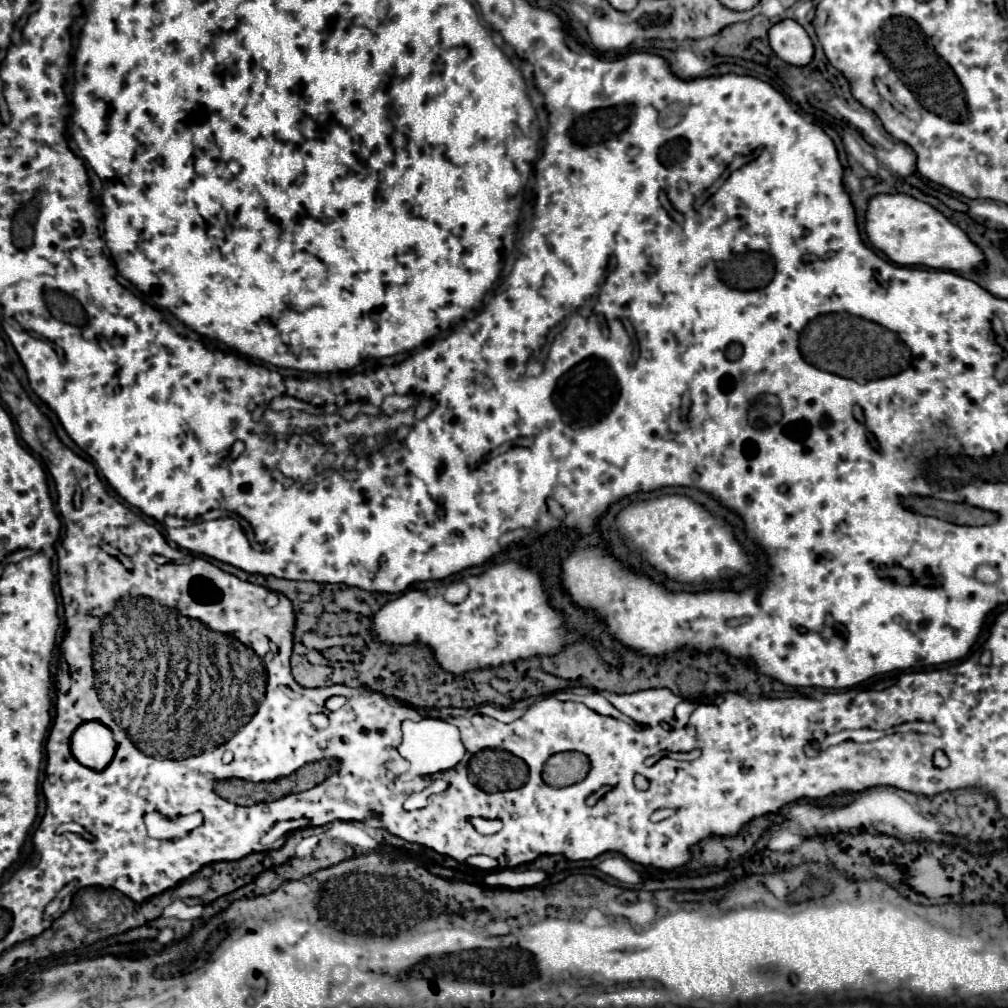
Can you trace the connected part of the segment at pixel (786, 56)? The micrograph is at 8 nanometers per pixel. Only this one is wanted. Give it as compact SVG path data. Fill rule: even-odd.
M792 19L778 21L776 25L772 25L768 37L770 37L770 47L782 61L798 67L808 65L812 61L814 55L812 41L804 31L804 27L798 25L796 21Z

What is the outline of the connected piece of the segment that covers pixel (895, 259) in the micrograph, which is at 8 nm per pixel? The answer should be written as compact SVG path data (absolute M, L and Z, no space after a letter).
M876 195L868 203L866 213L866 233L876 249L886 253L886 257L896 265L922 265L936 271L978 271L986 267L984 251L974 245L968 235L948 221L940 211L922 203L910 195Z

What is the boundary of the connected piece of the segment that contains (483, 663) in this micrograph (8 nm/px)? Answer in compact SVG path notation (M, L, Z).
M516 563L492 565L484 575L472 577L472 595L460 605L450 605L442 597L444 587L438 589L438 595L428 595L424 591L406 591L394 601L388 601L374 615L374 633L378 641L384 643L424 643L430 645L436 653L438 663L446 671L464 673L472 667L490 667L512 663L518 659L526 659L532 655L554 655L564 649L570 641L578 637L562 629L562 619L556 609L552 609L546 601L546 591L540 581L540 575L530 569L520 569Z

